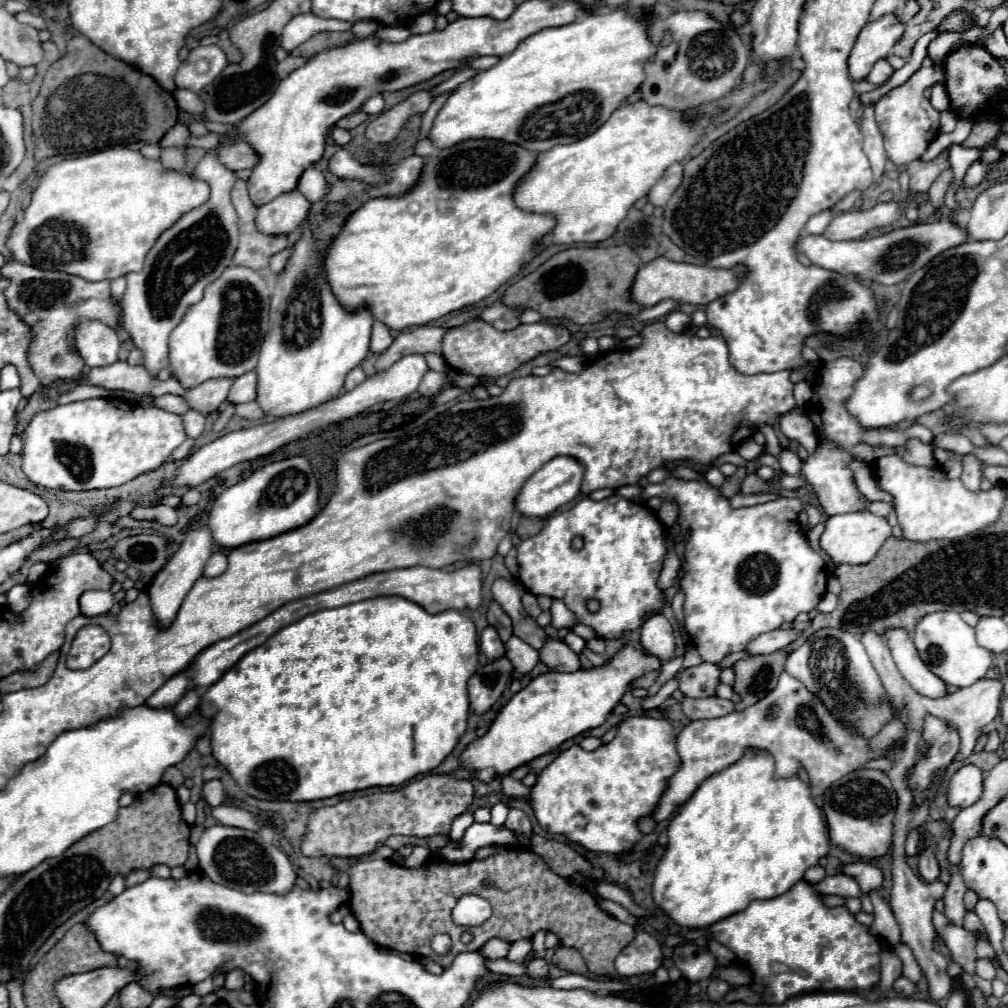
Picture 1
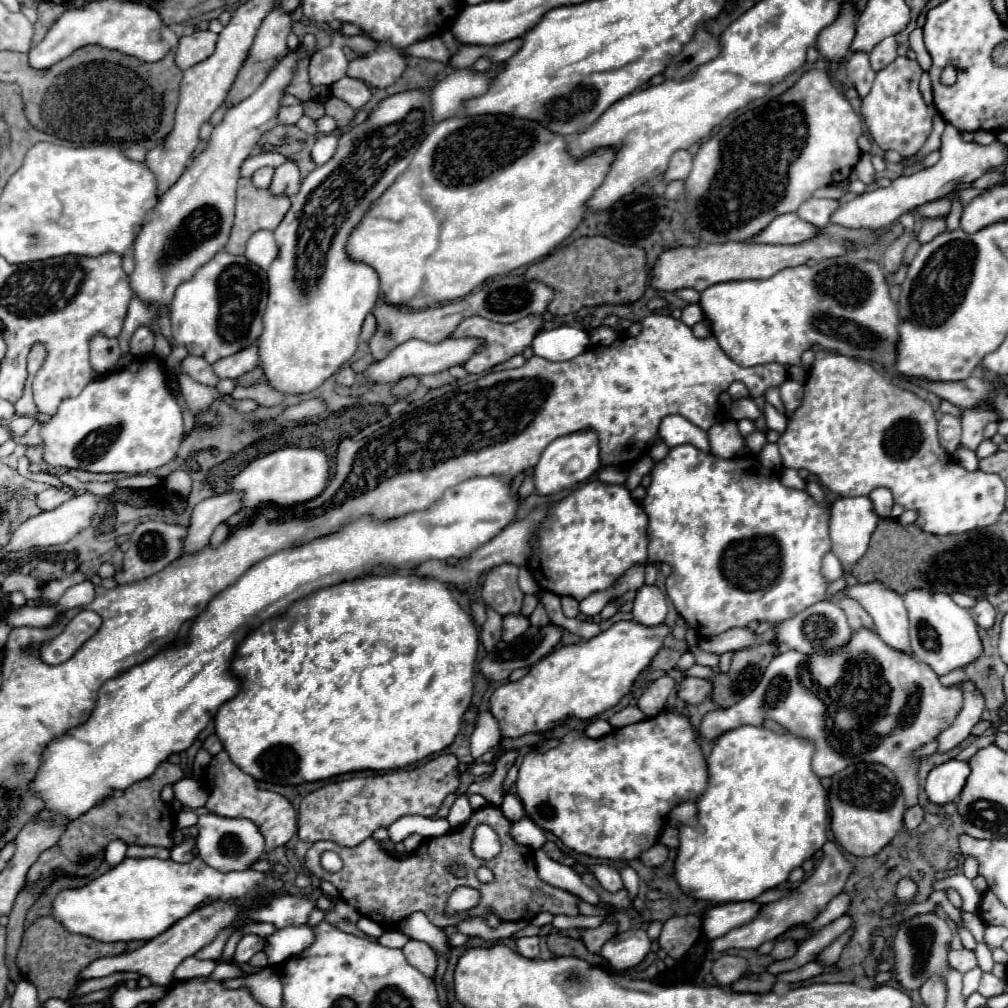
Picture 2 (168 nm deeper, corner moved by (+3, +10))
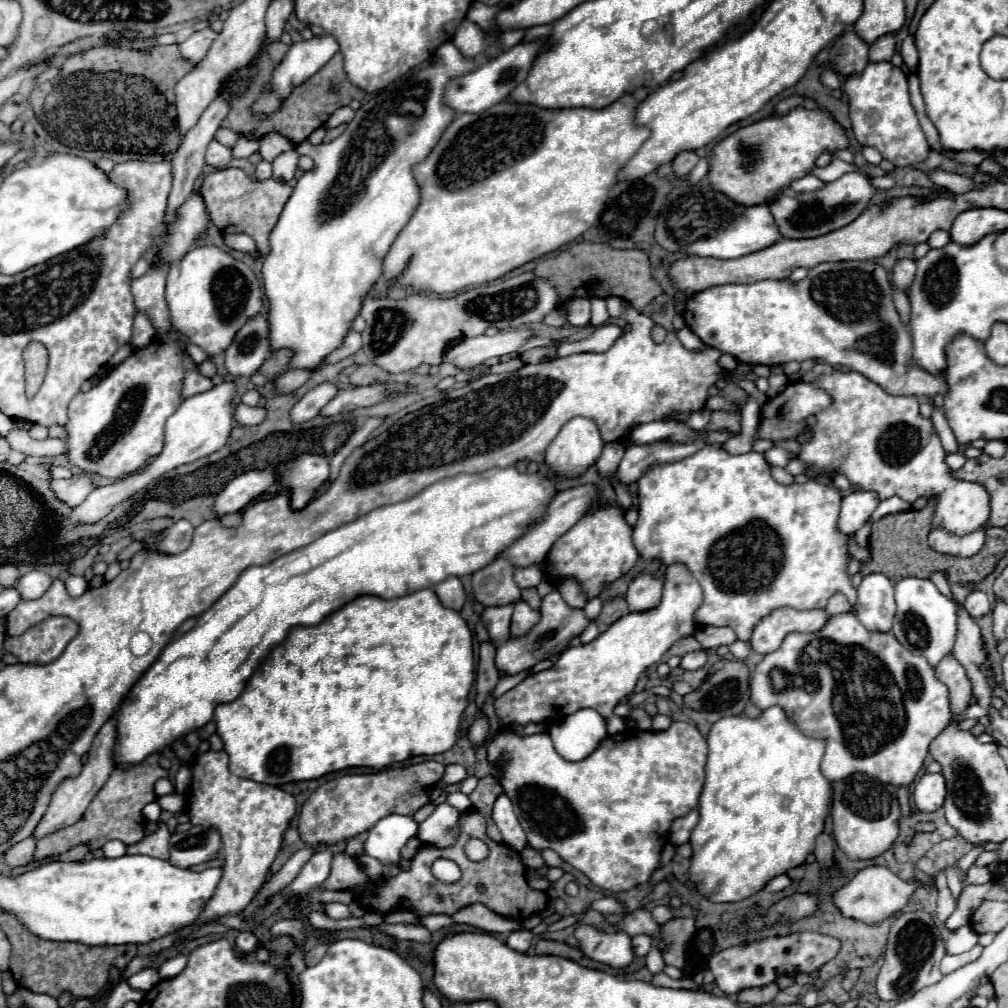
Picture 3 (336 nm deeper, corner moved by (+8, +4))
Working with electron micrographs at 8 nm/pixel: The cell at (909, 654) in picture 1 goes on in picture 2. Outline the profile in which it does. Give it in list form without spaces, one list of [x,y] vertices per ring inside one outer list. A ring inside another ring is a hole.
[[[874,579],[848,587],[848,595],[856,599],[874,619],[874,629],[892,649],[912,653],[908,637],[908,611],[902,597],[886,583]]]

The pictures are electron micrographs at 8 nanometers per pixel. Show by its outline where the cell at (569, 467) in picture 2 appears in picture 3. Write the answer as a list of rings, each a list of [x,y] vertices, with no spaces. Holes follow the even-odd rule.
[[[575,417],[563,425],[545,451],[545,465],[559,477],[585,473],[601,455],[603,441],[591,419]]]

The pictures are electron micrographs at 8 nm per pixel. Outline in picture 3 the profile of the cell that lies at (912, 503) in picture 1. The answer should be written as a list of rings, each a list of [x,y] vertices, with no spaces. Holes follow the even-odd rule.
[[[835,369],[829,375],[827,373],[817,375],[811,383],[821,387],[831,397],[831,405],[819,411],[819,415],[815,415],[815,425],[809,429],[811,439],[807,443],[801,443],[801,451],[797,455],[797,459],[803,461],[807,467],[805,471],[807,477],[811,479],[819,477],[819,471],[829,479],[833,479],[835,475],[845,475],[853,485],[859,485],[865,491],[875,491],[881,501],[895,495],[907,503],[913,503],[919,497],[925,499],[937,497],[933,511],[933,529],[945,529],[957,537],[979,531],[987,525],[991,515],[989,491],[981,483],[961,481],[953,475],[953,471],[945,463],[947,453],[941,445],[941,439],[937,437],[931,419],[925,419],[919,413],[917,397],[889,395],[877,383],[869,381],[865,375],[857,371]]]

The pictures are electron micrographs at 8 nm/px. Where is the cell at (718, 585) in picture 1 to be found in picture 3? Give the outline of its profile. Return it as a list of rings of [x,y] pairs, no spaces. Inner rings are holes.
[[[703,445],[703,449],[699,449],[697,453],[685,457],[685,459],[679,459],[679,461],[673,461],[673,463],[655,463],[643,473],[643,477],[639,479],[639,519],[635,523],[633,543],[635,543],[635,549],[639,551],[639,555],[645,561],[659,559],[663,565],[681,563],[699,581],[699,585],[705,593],[703,595],[703,605],[695,611],[695,623],[699,627],[731,627],[737,633],[737,639],[749,641],[753,629],[759,623],[759,619],[771,615],[779,607],[791,607],[791,609],[825,607],[835,593],[843,593],[849,599],[851,605],[855,603],[857,591],[851,585],[851,579],[847,575],[849,559],[847,559],[845,537],[837,531],[839,503],[841,503],[839,491],[835,491],[835,487],[825,485],[823,481],[817,481],[817,479],[809,479],[803,485],[799,485],[799,483],[793,483],[793,485],[775,483],[775,479],[771,477],[771,469],[765,463],[761,453],[751,451],[751,453],[745,453],[745,455],[729,455],[719,445]]]

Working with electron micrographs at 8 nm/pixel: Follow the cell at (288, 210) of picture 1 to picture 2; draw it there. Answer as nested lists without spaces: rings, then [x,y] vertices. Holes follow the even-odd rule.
[[[286,159],[286,163],[282,163],[280,167],[276,167],[274,171],[274,179],[272,179],[272,185],[270,185],[270,191],[274,195],[286,195],[286,197],[292,197],[298,193],[300,189],[300,173],[298,173],[298,167],[292,159]]]

